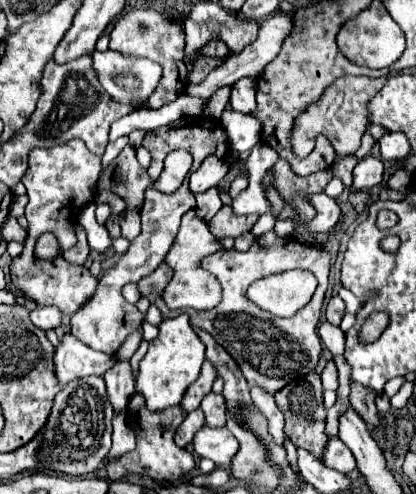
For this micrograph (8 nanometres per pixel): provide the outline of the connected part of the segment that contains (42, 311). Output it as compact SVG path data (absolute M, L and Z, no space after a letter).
M37 308L31 312L31 322L43 332L47 332L63 324L63 314L59 312L59 308Z

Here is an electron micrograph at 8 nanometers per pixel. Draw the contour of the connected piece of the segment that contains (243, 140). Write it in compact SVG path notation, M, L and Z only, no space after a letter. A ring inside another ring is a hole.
M227 108L221 114L221 124L223 124L225 132L229 134L231 148L237 152L251 150L259 142L261 122L251 114L241 114L241 112Z

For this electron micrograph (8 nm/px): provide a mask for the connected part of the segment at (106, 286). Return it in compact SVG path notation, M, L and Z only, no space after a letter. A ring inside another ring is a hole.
M189 175L173 194L159 194L157 190L147 190L145 204L141 210L141 234L131 242L129 250L123 256L119 256L119 260L111 268L103 272L95 296L79 312L71 316L71 332L83 344L87 344L93 350L115 356L125 338L139 328L145 316L135 306L123 300L121 288L129 282L139 282L141 278L149 276L159 264L165 262L165 256L179 232L183 214L194 209L195 205L195 196L189 192Z

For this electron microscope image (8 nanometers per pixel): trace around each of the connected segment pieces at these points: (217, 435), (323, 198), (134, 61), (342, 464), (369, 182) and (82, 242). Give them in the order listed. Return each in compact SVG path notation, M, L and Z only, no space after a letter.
M203 426L193 438L195 452L201 458L213 460L217 466L229 466L231 458L237 454L237 440L227 428L207 428Z
M323 192L311 196L311 202L317 208L317 216L313 218L313 222L309 222L309 230L325 234L327 230L331 230L331 226L337 224L339 216L341 216L339 204L333 198L329 198L327 194L323 194Z
M93 52L93 66L99 72L99 80L103 88L119 102L133 102L137 108L143 108L147 104L147 96L155 90L155 84L159 84L161 68L159 64L143 58L125 58L119 52Z
M339 438L329 440L323 462L325 462L325 466L335 468L335 470L339 470L343 474L349 474L355 468L355 456L351 454L351 450Z
M367 156L359 160L353 170L353 188L369 190L383 182L383 174L385 174L385 162L377 156Z
M77 224L75 230L77 230L77 244L75 244L71 250L67 250L65 254L67 254L67 260L71 260L73 264L85 264L91 248L89 248L89 244L87 244L85 228L83 228L81 224Z

